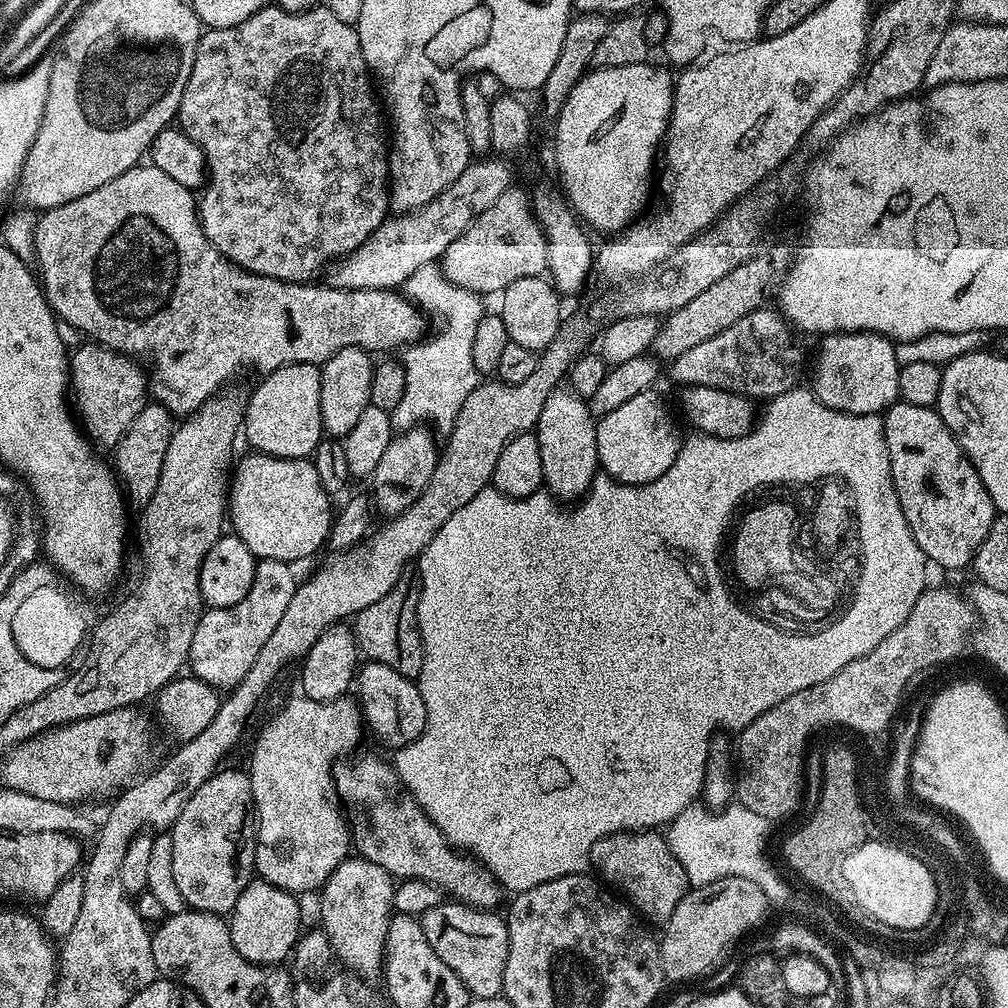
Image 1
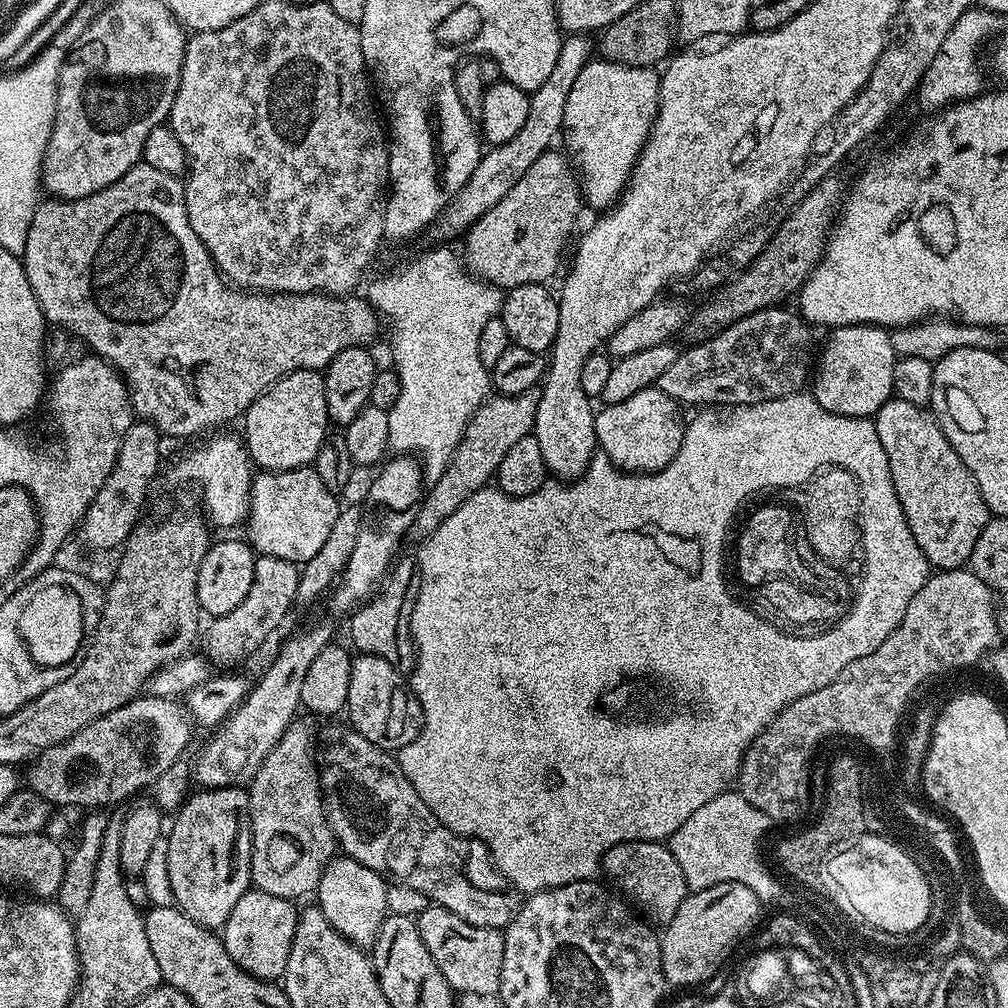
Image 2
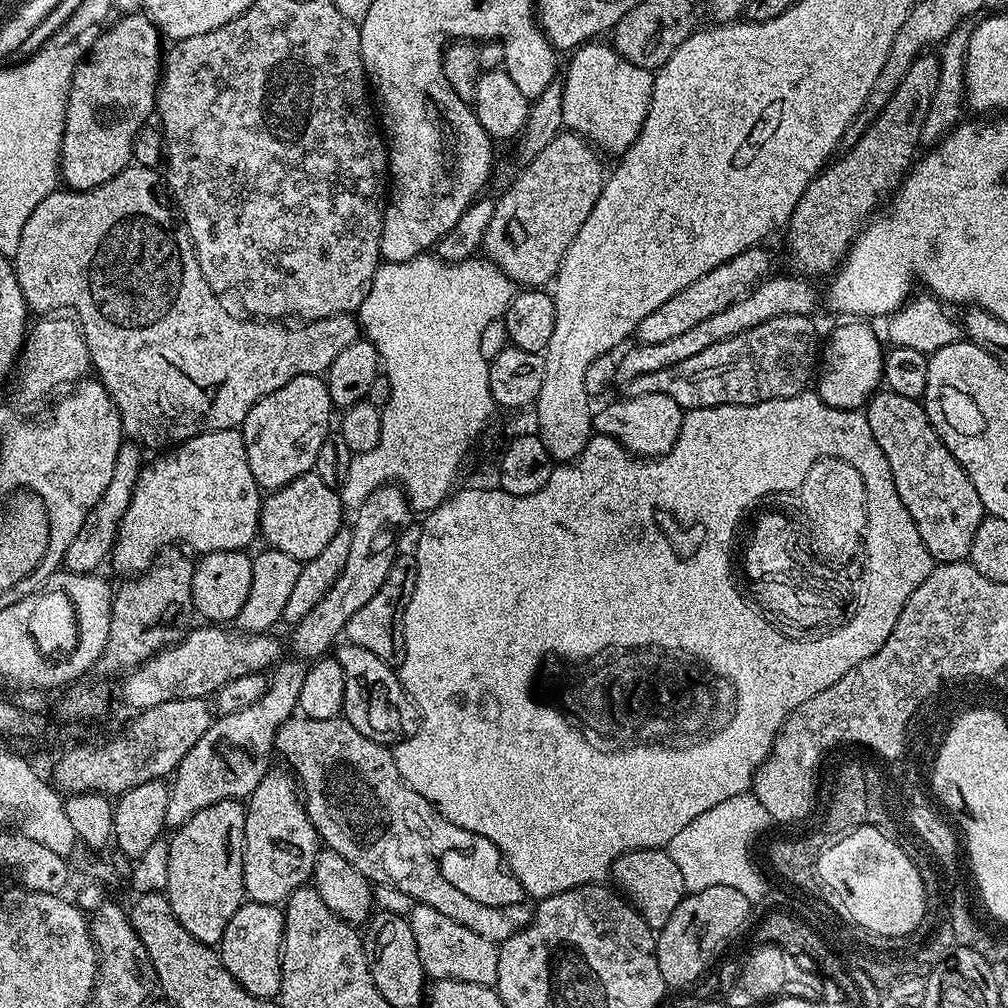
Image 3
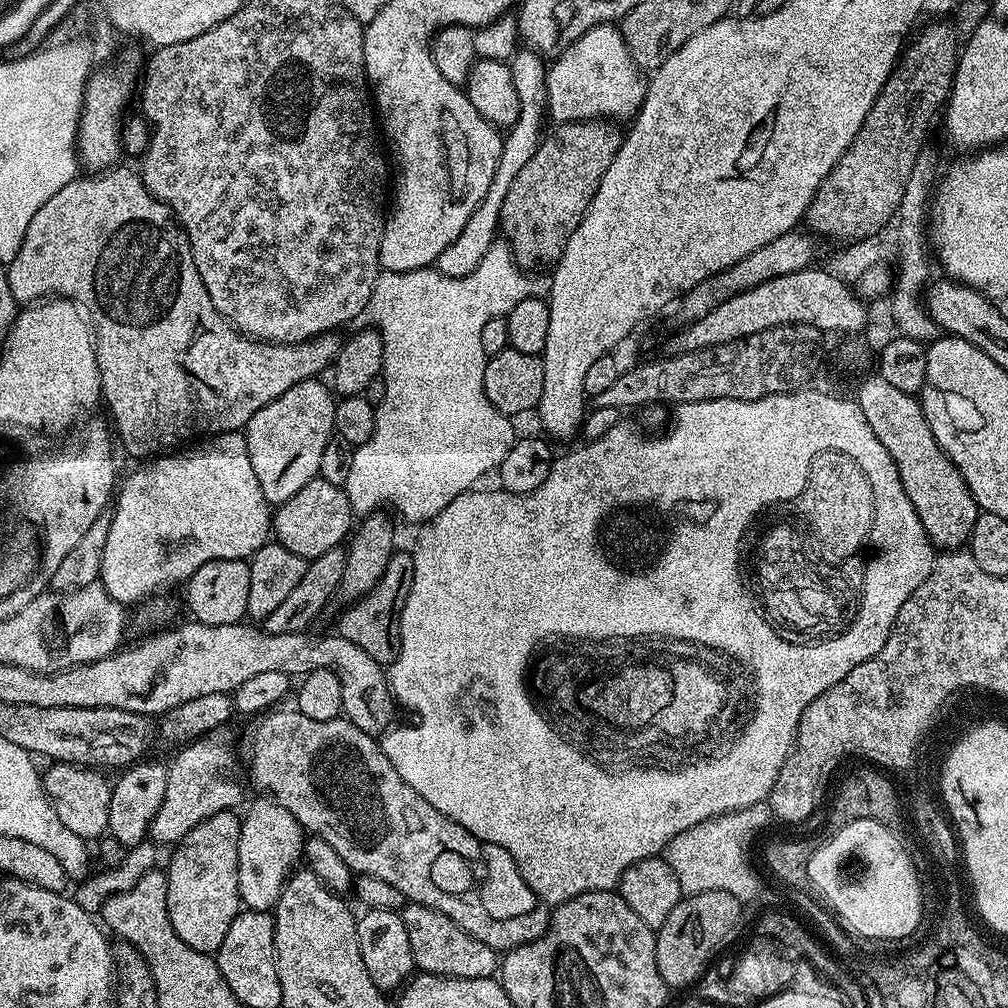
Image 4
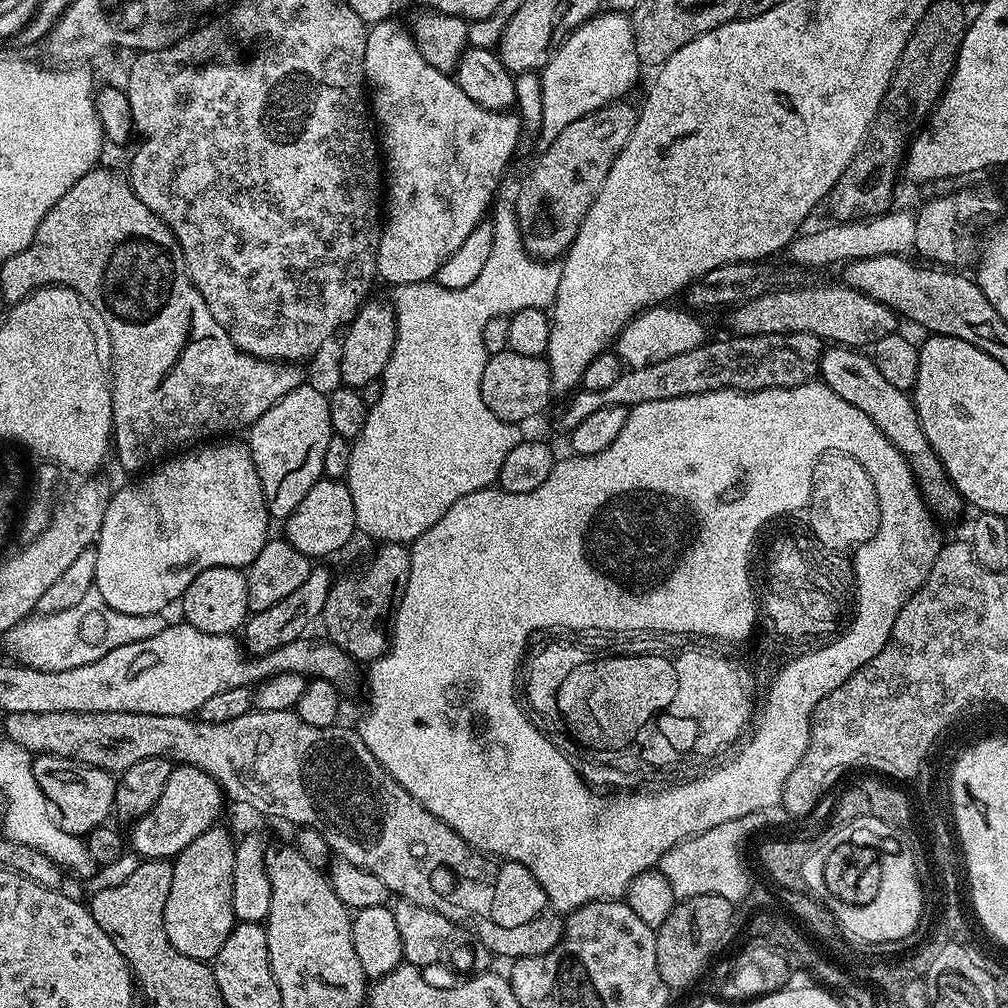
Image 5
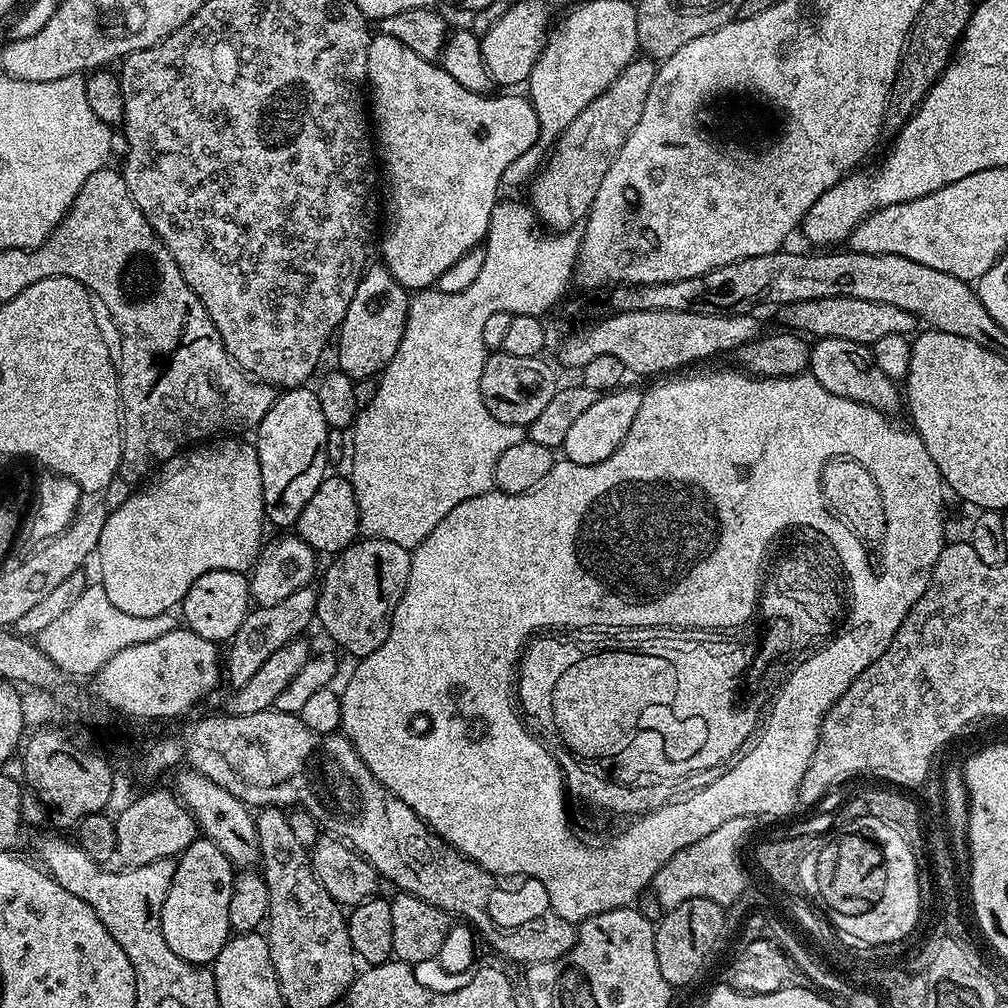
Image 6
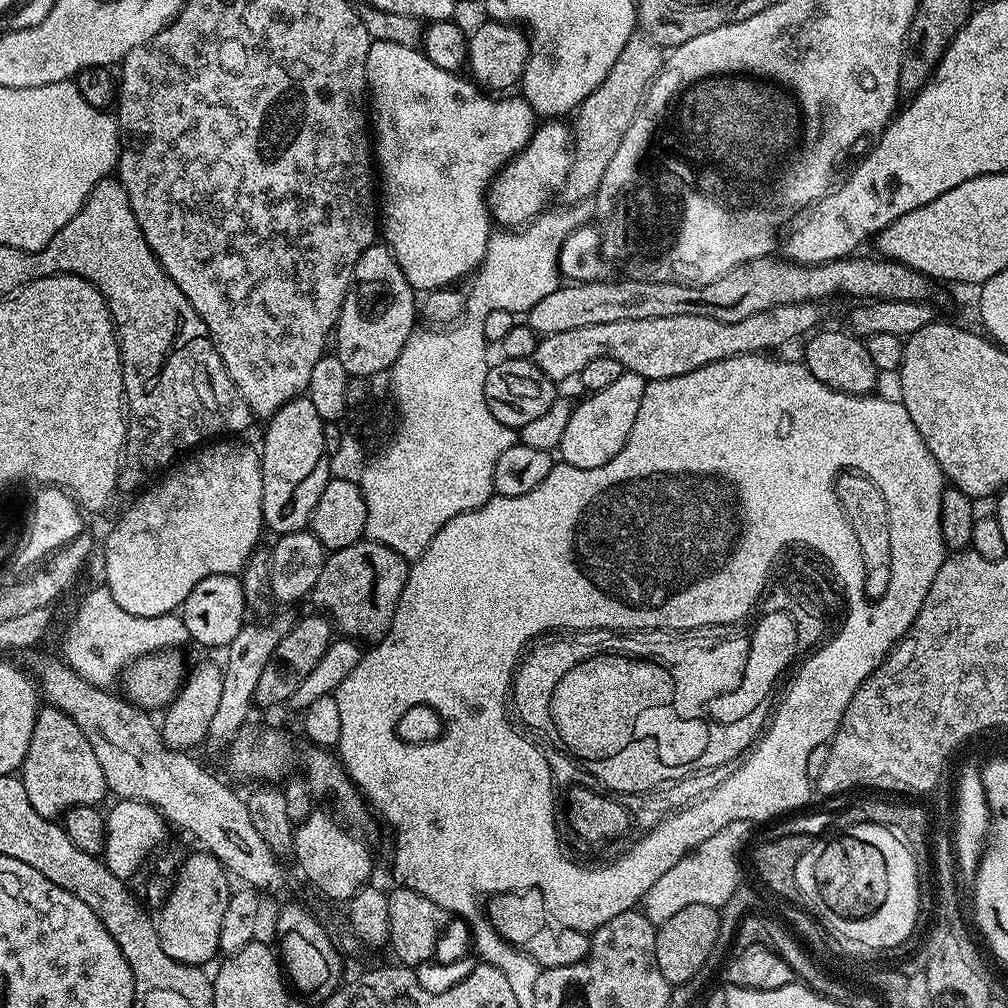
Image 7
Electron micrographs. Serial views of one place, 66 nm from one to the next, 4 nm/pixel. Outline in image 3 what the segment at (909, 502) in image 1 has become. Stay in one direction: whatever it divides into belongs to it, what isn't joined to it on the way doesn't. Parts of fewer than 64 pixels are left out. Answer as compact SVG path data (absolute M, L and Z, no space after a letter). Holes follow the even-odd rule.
M880 390L867 403L866 415L870 422L870 434L874 434L874 442L882 446L882 454L886 454L886 462L890 462L890 474L894 474L898 498L902 498L902 506L910 510L910 518L914 518L914 526L918 526L918 535L922 537L926 550L930 550L933 561L949 564L968 560L974 534L986 513L978 498L978 490L974 490L974 482L970 482L964 467L956 461L954 454L950 454L936 433L936 427L930 422L923 403L902 398L902 394Z

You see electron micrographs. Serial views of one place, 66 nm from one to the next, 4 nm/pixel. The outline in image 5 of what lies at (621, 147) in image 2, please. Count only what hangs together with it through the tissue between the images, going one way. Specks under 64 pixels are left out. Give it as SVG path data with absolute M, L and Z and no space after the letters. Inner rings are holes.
M602 12L592 16L582 26L575 28L569 36L556 45L556 51L548 57L548 64L539 73L542 86L542 126L540 132L555 134L561 132L570 122L604 108L607 104L620 102L636 84L642 65L634 50L634 30L632 21L623 12Z

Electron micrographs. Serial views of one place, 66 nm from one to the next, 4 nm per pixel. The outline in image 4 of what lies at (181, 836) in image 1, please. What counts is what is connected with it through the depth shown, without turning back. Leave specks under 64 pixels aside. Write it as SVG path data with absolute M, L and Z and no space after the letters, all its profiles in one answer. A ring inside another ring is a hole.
M235 811L219 812L194 826L190 834L186 834L183 842L175 845L172 861L166 867L168 878L168 913L170 926L174 926L174 934L190 946L190 950L198 950L215 954L222 946L222 938L226 938L226 930L230 930L230 922L242 911L238 894L238 838L240 837L241 817Z

